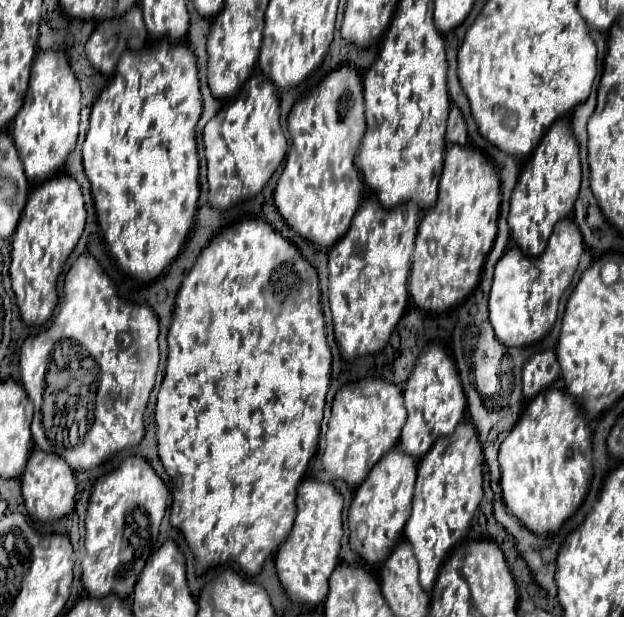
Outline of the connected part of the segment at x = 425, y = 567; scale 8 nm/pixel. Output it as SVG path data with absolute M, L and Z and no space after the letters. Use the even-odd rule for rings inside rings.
M469 421L457 425L453 435L437 439L433 449L419 461L419 475L415 483L413 511L405 525L405 539L411 543L419 561L421 585L427 593L433 591L437 571L447 559L453 545L457 545L471 527L475 509L483 497L483 449L479 435Z

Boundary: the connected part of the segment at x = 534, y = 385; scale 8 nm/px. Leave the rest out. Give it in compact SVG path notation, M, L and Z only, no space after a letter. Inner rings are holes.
M553 351L533 355L523 367L523 397L529 401L559 377L559 363Z

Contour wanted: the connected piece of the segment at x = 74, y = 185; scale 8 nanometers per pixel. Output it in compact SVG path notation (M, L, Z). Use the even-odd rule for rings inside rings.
M71 175L51 177L37 185L23 209L15 235L11 237L11 289L19 307L19 315L27 325L43 325L51 319L59 303L57 279L79 243L85 227L85 205L81 185Z

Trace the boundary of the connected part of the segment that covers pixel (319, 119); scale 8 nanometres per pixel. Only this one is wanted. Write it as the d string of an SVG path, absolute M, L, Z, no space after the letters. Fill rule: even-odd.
M343 65L331 71L317 89L313 89L307 97L295 103L289 113L289 133L291 133L291 149L283 167L283 173L275 187L275 205L287 225L297 231L307 241L317 247L333 247L341 235L349 229L353 215L363 199L363 179L353 163L355 151L365 133L365 115L363 115L363 95L361 95L361 75L355 67Z

